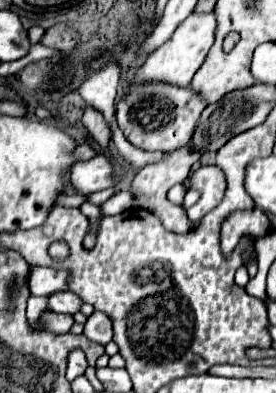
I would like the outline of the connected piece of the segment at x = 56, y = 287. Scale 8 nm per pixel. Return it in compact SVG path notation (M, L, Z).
M35 266L29 274L29 290L35 296L53 296L55 292L69 290L69 272L67 270L55 270L55 268L43 268Z

